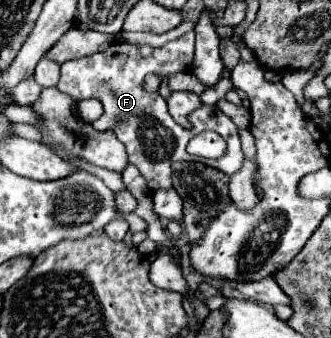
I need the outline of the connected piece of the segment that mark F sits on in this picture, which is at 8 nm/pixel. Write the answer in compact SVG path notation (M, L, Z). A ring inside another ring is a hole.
M194 31L182 35L176 41L166 43L164 47L132 45L132 43L114 41L106 51L92 53L88 57L78 59L78 61L62 63L58 89L62 93L68 93L70 97L74 97L76 101L94 97L104 105L102 117L92 123L94 129L114 131L114 135L126 145L128 161L146 179L146 185L148 185L150 191L172 189L172 163L174 161L198 161L198 163L214 167L214 169L226 173L228 177L232 177L242 169L242 163L244 163L238 127L218 107L212 107L212 113L192 113L188 117L190 127L186 129L170 117L168 105L158 91L146 91L144 89L146 75L154 73L162 81L168 81L172 73L190 71L192 61L194 61ZM206 129L212 129L226 139L228 149L226 149L224 157L204 159L204 157L190 157L186 153L186 143L196 133L206 131Z

